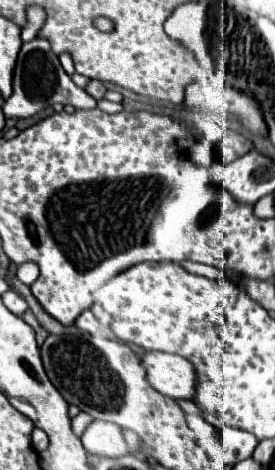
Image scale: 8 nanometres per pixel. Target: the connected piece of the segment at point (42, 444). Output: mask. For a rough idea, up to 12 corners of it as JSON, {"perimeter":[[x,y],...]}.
{"perimeter":[[34,428],[31,435],[33,447],[37,452],[47,449],[49,439],[39,428]]}

